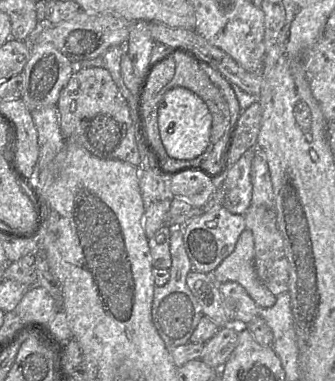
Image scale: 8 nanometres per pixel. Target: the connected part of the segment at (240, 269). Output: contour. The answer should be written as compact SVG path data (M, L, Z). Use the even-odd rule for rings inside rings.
M247 228L240 234L232 253L211 274L218 283L237 282L261 308L276 302L273 295L258 278L254 268L254 239Z

